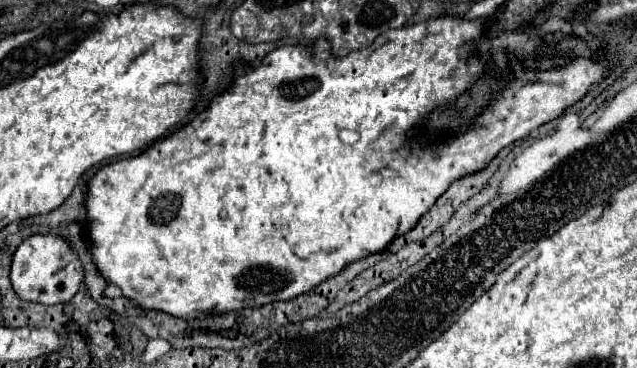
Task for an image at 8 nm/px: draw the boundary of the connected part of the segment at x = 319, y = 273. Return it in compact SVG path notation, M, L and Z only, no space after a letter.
M439 17L429 23L405 25L401 29L393 29L389 33L379 35L371 47L353 51L347 57L331 57L329 43L325 39L319 39L311 49L297 47L297 45L283 45L279 49L273 49L271 53L265 55L259 67L251 67L243 61L237 61L235 63L237 79L233 79L233 83L227 89L219 91L211 99L209 107L197 113L195 119L191 119L190 122L154 142L137 155L101 167L89 179L83 207L87 213L87 235L93 243L93 261L97 261L97 269L101 271L105 281L109 281L111 285L117 285L125 293L125 297L135 301L139 307L157 309L157 311L169 313L185 321L195 321L203 315L209 317L213 313L229 313L229 311L239 311L243 307L255 307L255 305L265 305L273 301L289 301L301 293L307 293L309 289L315 289L321 281L337 275L345 265L365 255L383 251L395 237L413 229L419 217L431 209L433 201L437 201L437 197L445 193L445 189L453 181L457 181L459 177L467 173L481 171L485 165L491 163L491 159L503 147L515 143L517 139L527 137L539 125L559 117L569 105L577 103L589 91L591 85L599 83L603 75L607 75L611 66L609 60L605 60L605 65L601 65L591 59L579 57L579 59L573 59L567 67L561 67L557 71L529 71L525 70L522 63L513 57L510 65L513 73L502 76L508 78L508 81L503 84L501 95L491 103L491 107L487 107L479 117L476 117L474 124L477 124L477 127L465 129L464 126L463 131L451 137L449 141L437 147L425 149L417 141L409 139L405 133L413 125L417 125L421 117L433 111L437 105L453 103L485 71L487 59L481 55L487 55L489 41L483 37L483 21L485 19L465 21L457 17Z

